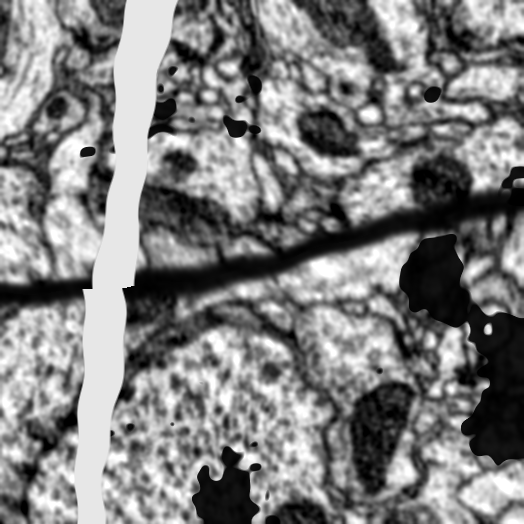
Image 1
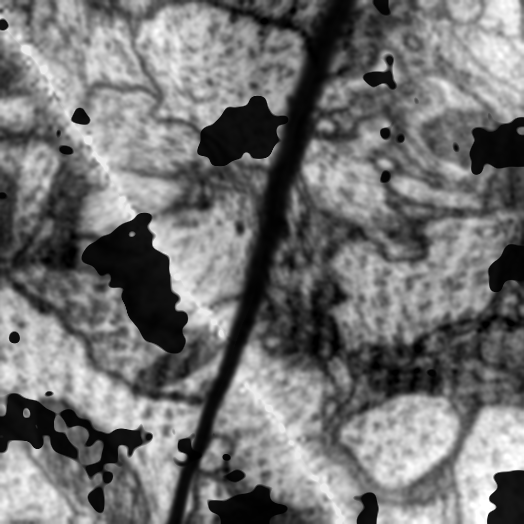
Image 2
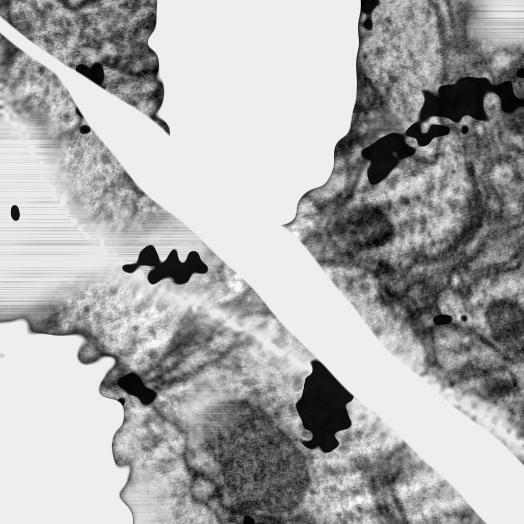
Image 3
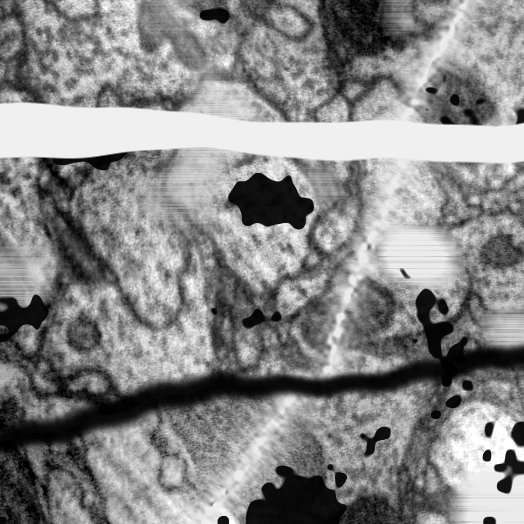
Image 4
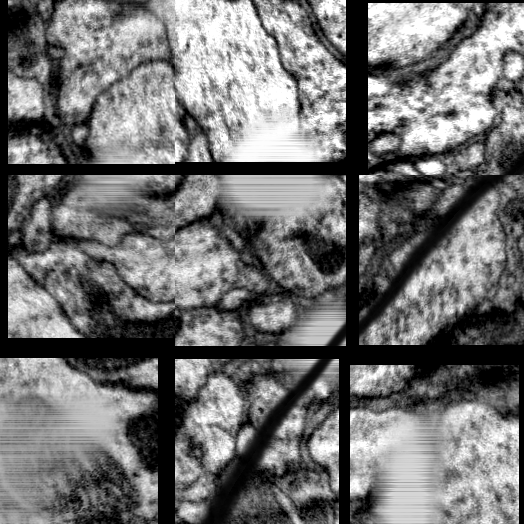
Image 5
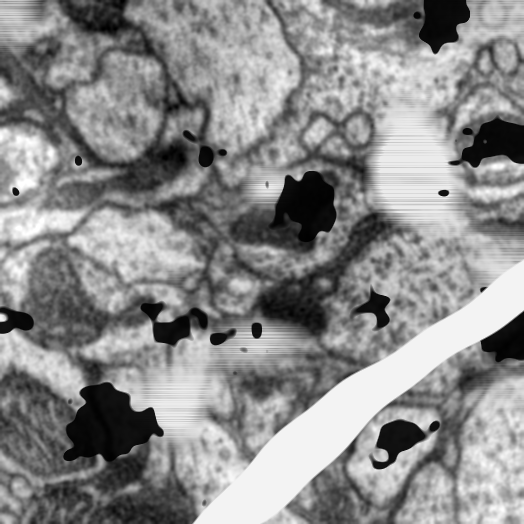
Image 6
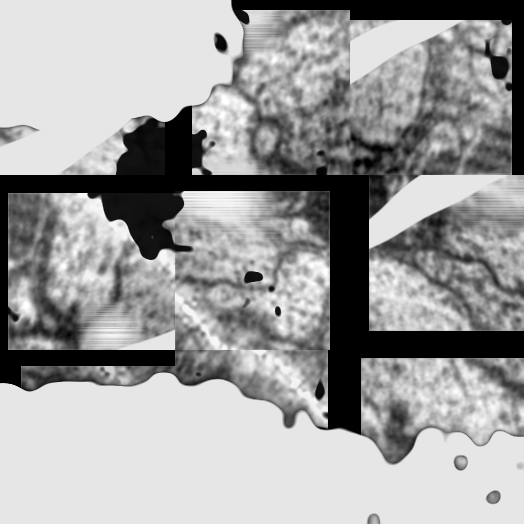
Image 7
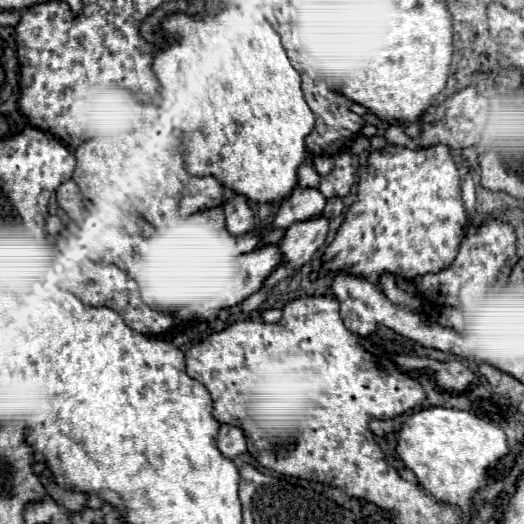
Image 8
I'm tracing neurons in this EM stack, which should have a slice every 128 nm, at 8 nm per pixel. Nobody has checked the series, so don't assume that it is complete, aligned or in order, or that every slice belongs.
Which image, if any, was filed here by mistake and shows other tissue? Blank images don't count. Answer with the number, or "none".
1

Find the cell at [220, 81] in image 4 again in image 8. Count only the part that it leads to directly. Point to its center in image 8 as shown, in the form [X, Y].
[233, 84]

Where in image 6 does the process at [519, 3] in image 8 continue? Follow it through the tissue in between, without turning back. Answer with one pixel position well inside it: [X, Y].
[506, 58]

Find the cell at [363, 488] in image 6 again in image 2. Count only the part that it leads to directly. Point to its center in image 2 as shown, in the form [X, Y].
[406, 437]

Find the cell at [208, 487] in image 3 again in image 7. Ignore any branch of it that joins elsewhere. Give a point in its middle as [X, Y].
[267, 137]

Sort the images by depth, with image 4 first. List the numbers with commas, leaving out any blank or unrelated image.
4, 3, 8, 7, 2, 5, 6

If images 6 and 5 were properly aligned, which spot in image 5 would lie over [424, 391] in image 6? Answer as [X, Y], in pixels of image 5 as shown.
[384, 397]

